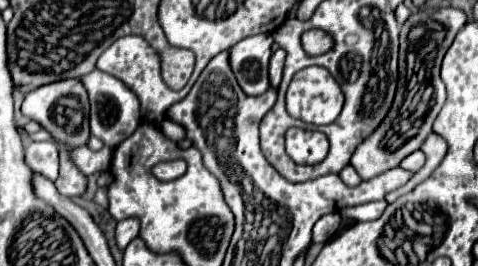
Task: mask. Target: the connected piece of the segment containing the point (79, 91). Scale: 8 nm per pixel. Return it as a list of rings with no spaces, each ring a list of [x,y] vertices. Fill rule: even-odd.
[[[68,78],[68,80],[58,80],[54,84],[36,88],[34,92],[28,92],[22,102],[22,114],[28,116],[30,120],[40,122],[60,142],[66,142],[70,146],[84,146],[90,138],[88,106],[90,106],[88,92],[84,84],[78,78]]]

